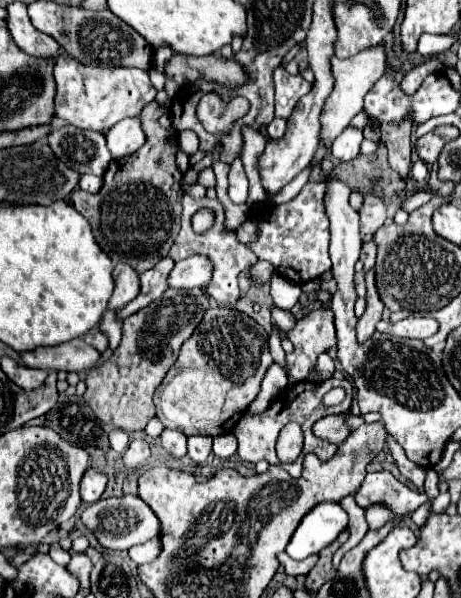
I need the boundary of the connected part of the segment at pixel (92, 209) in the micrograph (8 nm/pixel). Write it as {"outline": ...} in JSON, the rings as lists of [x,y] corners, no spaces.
{"outline":[[[155,101],[141,111],[143,131],[147,141],[133,155],[117,159],[109,165],[103,181],[103,189],[97,195],[75,189],[71,193],[71,207],[77,209],[93,227],[93,235],[99,247],[111,257],[113,263],[129,263],[137,273],[151,269],[161,257],[165,257],[179,233],[181,221],[181,197],[179,185],[181,171],[177,169],[173,155],[177,153],[175,141],[169,137],[169,129],[163,129],[157,119],[165,113]]]}

